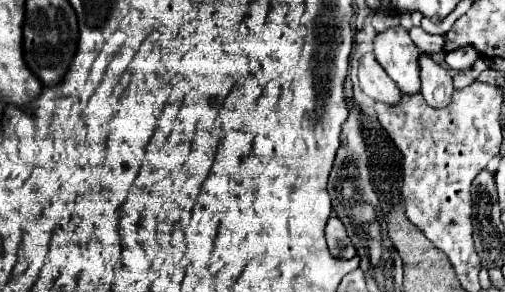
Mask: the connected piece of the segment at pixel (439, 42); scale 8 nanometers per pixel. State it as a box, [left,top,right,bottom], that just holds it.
[409,27,445,55]

